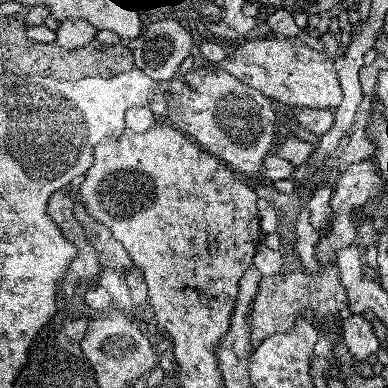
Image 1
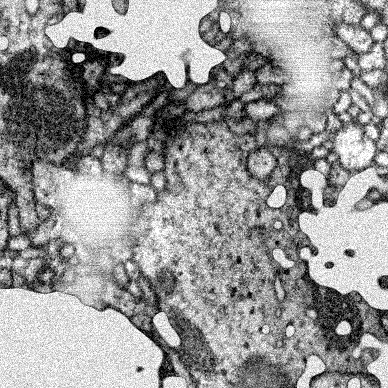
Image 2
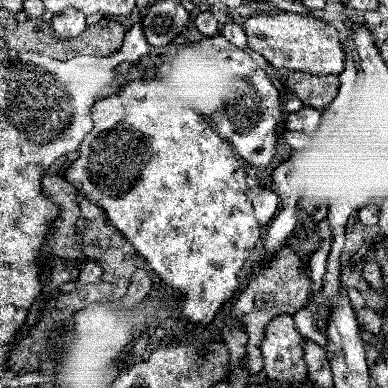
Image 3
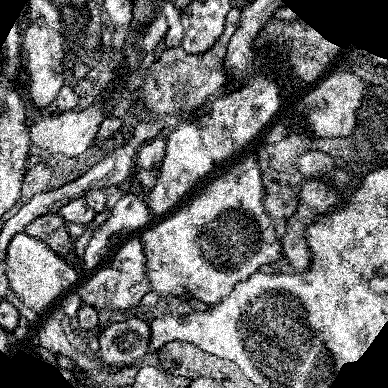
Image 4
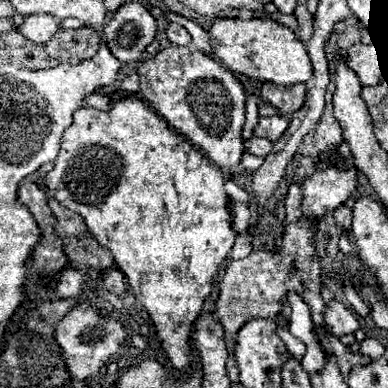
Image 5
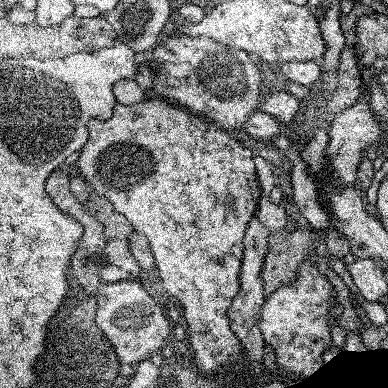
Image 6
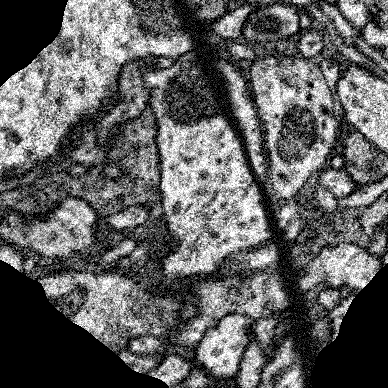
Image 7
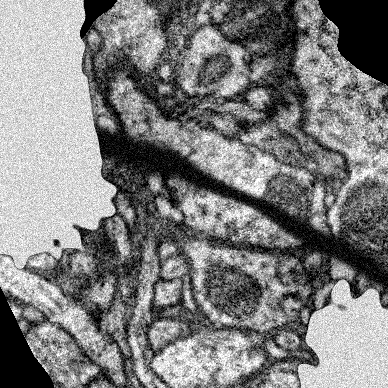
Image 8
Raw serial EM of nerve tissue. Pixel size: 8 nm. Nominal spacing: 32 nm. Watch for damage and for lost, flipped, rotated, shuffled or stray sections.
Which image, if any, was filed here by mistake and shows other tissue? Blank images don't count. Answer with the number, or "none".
2

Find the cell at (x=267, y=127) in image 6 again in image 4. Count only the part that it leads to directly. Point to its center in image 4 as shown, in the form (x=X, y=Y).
(x=97, y=199)

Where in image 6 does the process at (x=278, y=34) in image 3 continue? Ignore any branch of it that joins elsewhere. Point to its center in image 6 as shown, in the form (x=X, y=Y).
(x=265, y=23)

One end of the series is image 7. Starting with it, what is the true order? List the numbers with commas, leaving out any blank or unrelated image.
7, 3, 4, 5, 8, 1, 6

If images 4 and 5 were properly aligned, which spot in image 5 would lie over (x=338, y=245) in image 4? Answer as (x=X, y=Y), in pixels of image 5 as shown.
(x=2, y=225)

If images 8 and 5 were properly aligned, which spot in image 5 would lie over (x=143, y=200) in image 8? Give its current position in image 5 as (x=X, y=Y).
(x=261, y=211)

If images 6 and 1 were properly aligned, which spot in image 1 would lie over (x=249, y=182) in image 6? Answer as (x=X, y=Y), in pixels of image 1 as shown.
(x=251, y=224)

